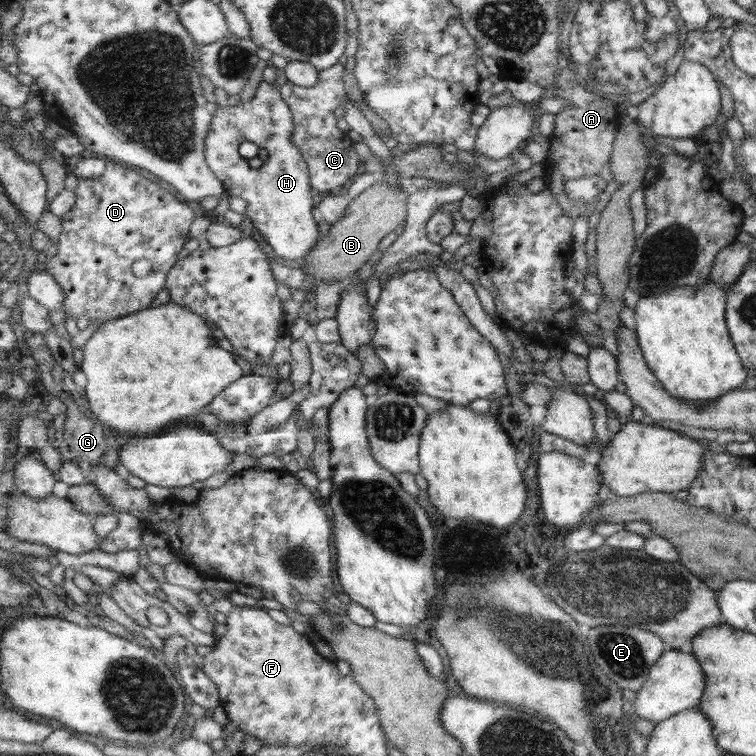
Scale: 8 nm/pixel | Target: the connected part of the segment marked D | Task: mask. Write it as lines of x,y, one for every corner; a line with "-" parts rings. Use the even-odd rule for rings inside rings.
107,158
108,164
103,176
97,180
78,178
73,190
76,201
69,212
60,217
62,232
57,244
57,253
45,261
45,270
58,279
65,290
66,313
75,320
86,315
89,320
128,315
146,310
154,303
155,298
167,287
169,273
178,264
179,252
189,242
189,228
200,214
193,204
179,202
169,190
161,184
141,176
131,170
123,161
-
139,260
149,260
152,264
150,272
139,278
133,274
133,264

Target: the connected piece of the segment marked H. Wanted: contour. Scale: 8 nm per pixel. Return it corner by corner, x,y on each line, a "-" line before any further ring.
262,80
249,104
237,104
230,100
222,106
217,105
211,126
206,145
207,162
223,181
228,196
238,196
247,202
247,226
255,226
279,257
303,265
311,248
315,248
322,237
319,234
319,217
313,198
315,190
310,183
309,168
303,154
293,144
294,112
283,98
280,83

